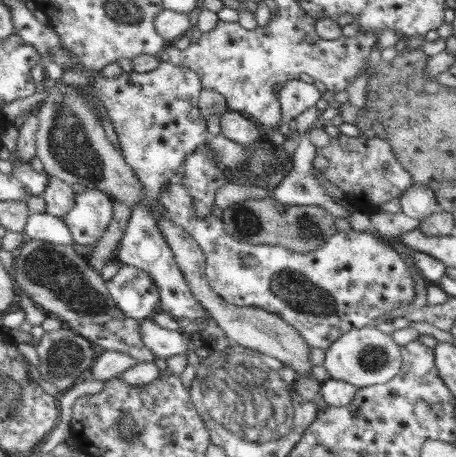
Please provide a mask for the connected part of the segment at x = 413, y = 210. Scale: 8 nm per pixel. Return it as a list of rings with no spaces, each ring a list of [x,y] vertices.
[[[412,184],[400,197],[403,213],[411,219],[422,220],[440,210],[436,199],[427,187]]]

